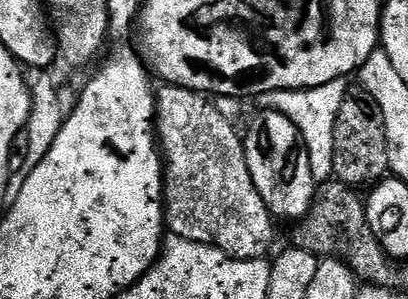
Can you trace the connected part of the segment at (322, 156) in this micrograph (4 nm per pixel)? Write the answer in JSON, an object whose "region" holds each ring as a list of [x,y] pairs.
{"region":[[[342,79],[314,89],[280,89],[268,94],[267,97],[270,110],[287,115],[295,123],[295,127],[303,138],[304,148],[309,150],[313,178],[321,185],[334,178],[333,167],[337,120],[351,93],[349,83],[348,80]]]}

